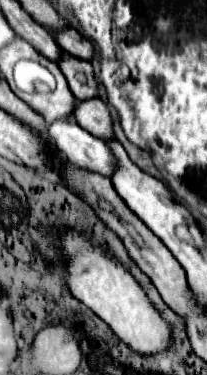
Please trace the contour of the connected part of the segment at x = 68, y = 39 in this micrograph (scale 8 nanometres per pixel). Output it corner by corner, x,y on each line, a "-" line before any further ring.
63,30
59,34
53,34
55,42
71,56
79,58
79,60
93,60
93,44
91,40
83,38
77,30

